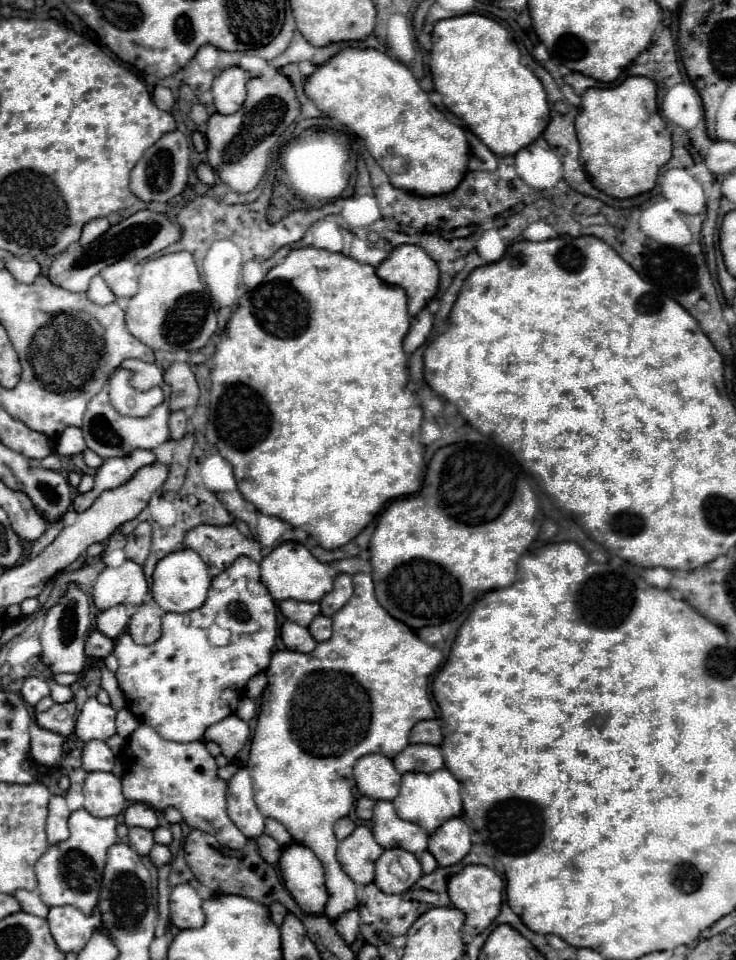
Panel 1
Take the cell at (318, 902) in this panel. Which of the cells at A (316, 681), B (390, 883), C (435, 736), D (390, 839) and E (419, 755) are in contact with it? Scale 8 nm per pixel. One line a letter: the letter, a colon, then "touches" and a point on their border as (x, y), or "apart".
A: touches (322, 868)
B: apart
C: apart
D: apart
E: apart

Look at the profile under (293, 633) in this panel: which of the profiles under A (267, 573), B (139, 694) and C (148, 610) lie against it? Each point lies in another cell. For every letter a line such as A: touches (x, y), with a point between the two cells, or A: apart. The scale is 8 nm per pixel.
A: apart
B: touches (278, 631)
C: apart

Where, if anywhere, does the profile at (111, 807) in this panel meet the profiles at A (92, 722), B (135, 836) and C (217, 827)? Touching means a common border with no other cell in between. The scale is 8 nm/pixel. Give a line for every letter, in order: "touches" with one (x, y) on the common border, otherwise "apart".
A: apart
B: apart
C: touches (122, 791)

